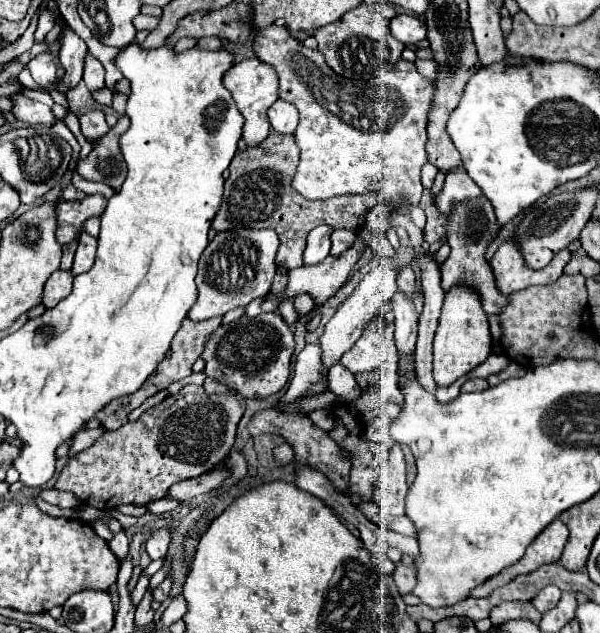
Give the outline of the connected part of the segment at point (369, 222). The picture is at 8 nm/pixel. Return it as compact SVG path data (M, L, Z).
M375 205L367 215L365 215L365 225L361 227L361 231L357 235L363 237L363 243L367 243L367 247L383 257L393 257L395 249L391 247L391 243L385 237L385 231L389 227L389 215L393 210L393 206L385 207L385 205Z

